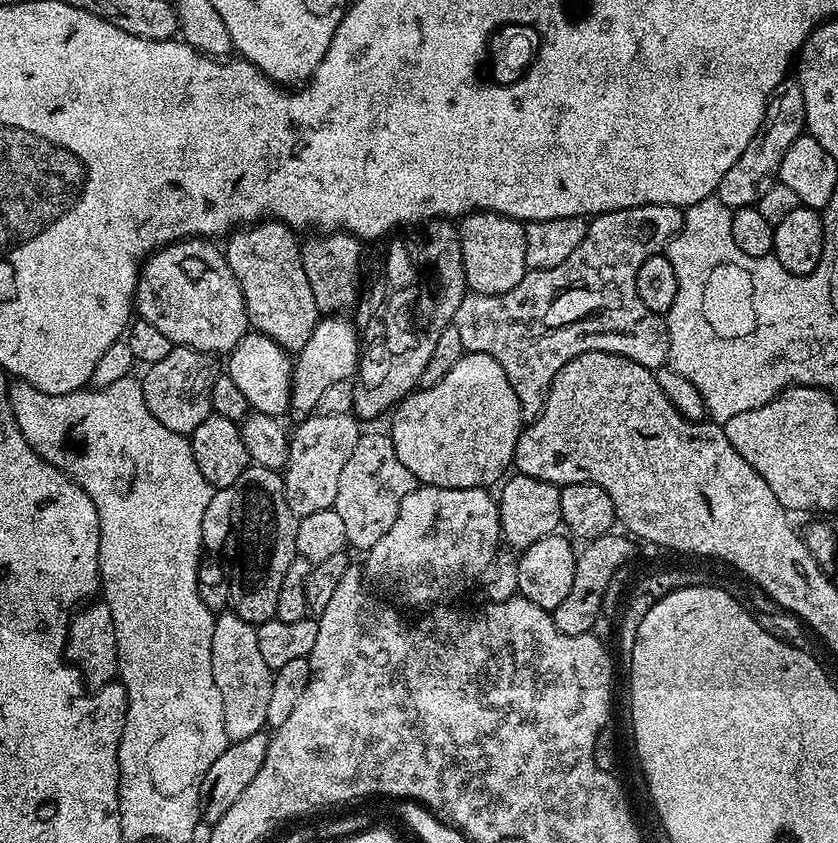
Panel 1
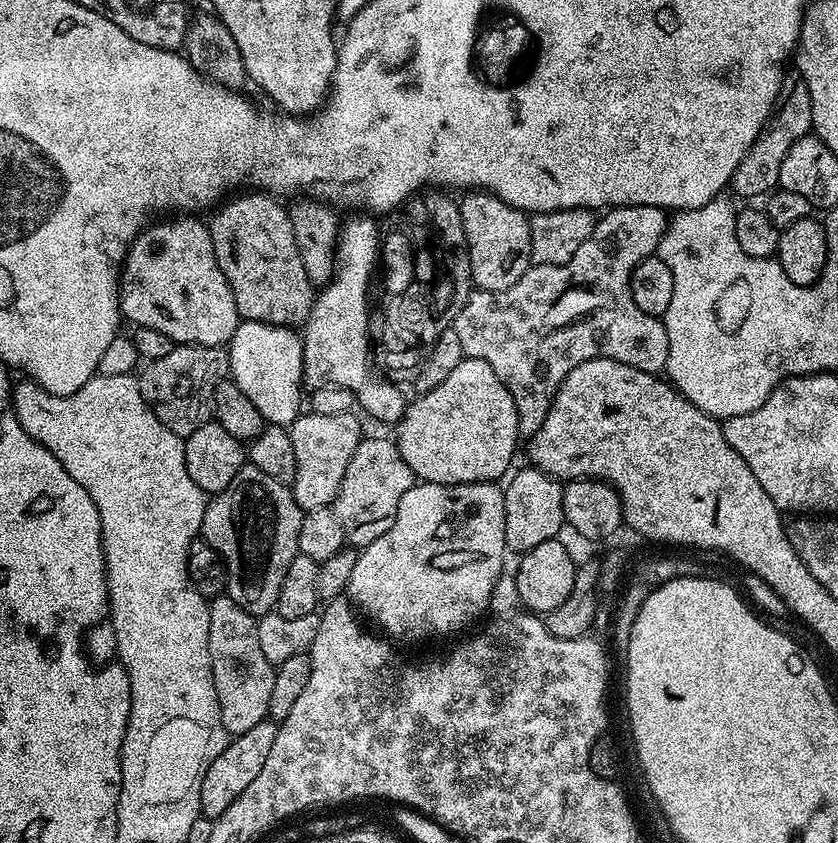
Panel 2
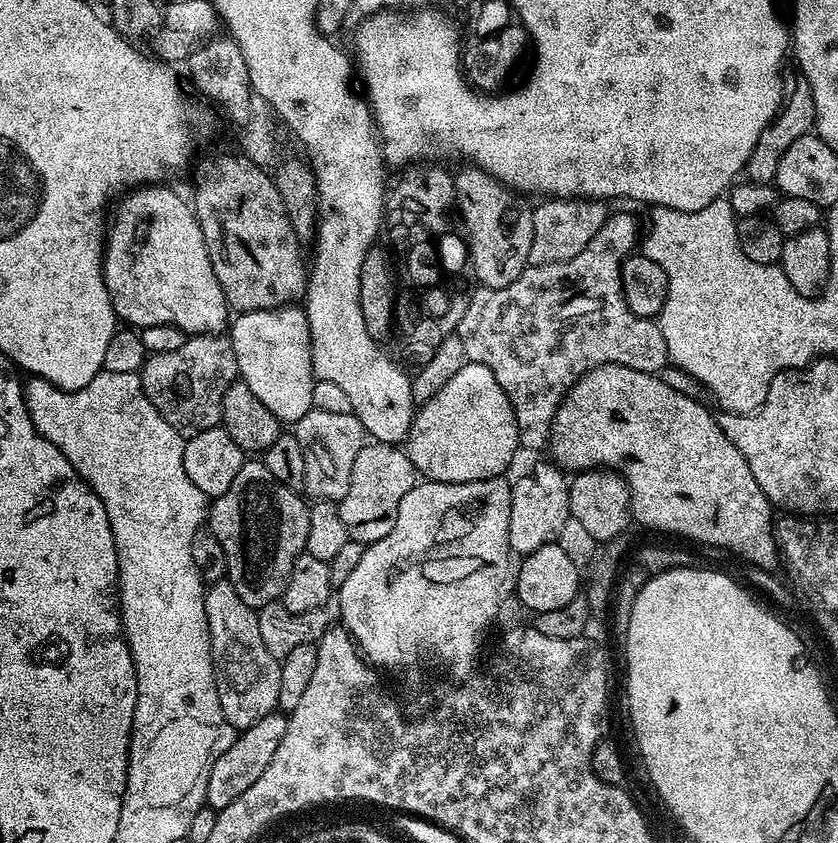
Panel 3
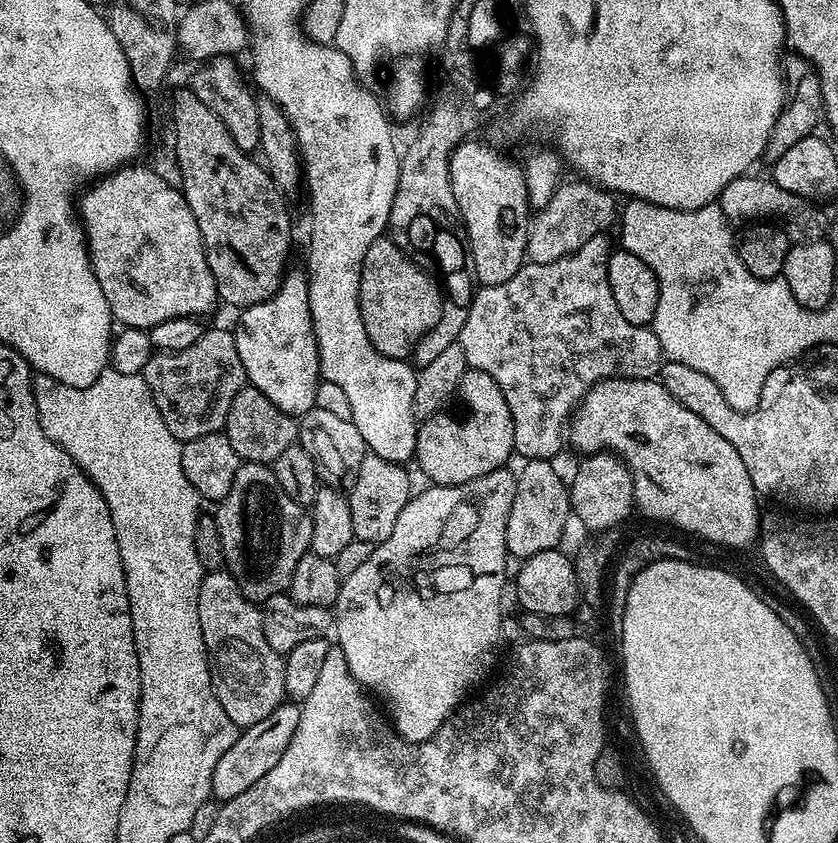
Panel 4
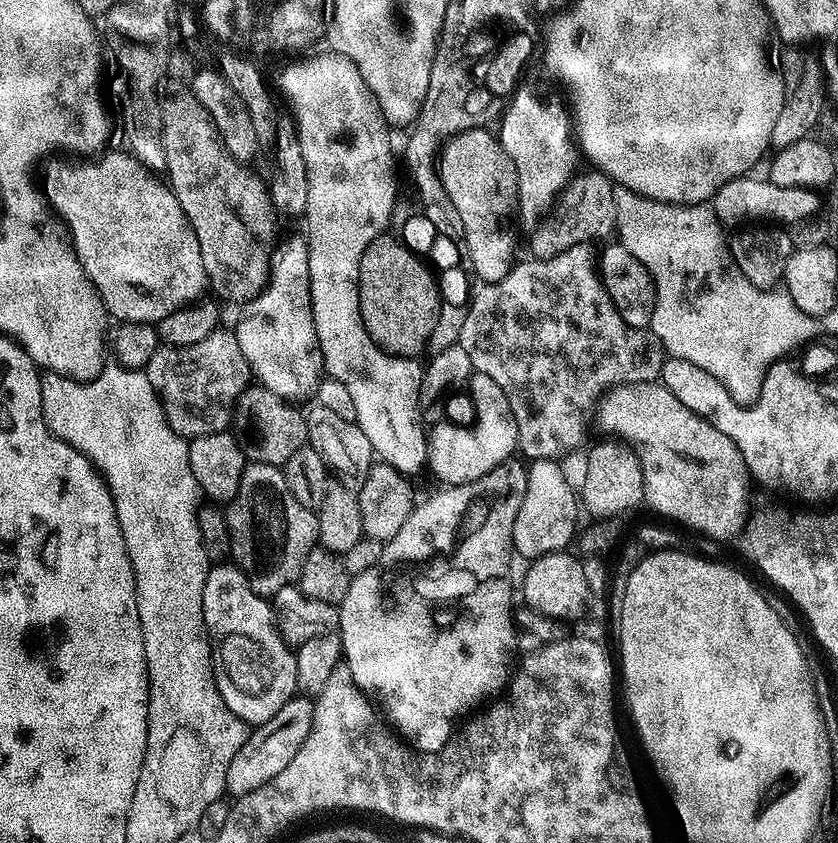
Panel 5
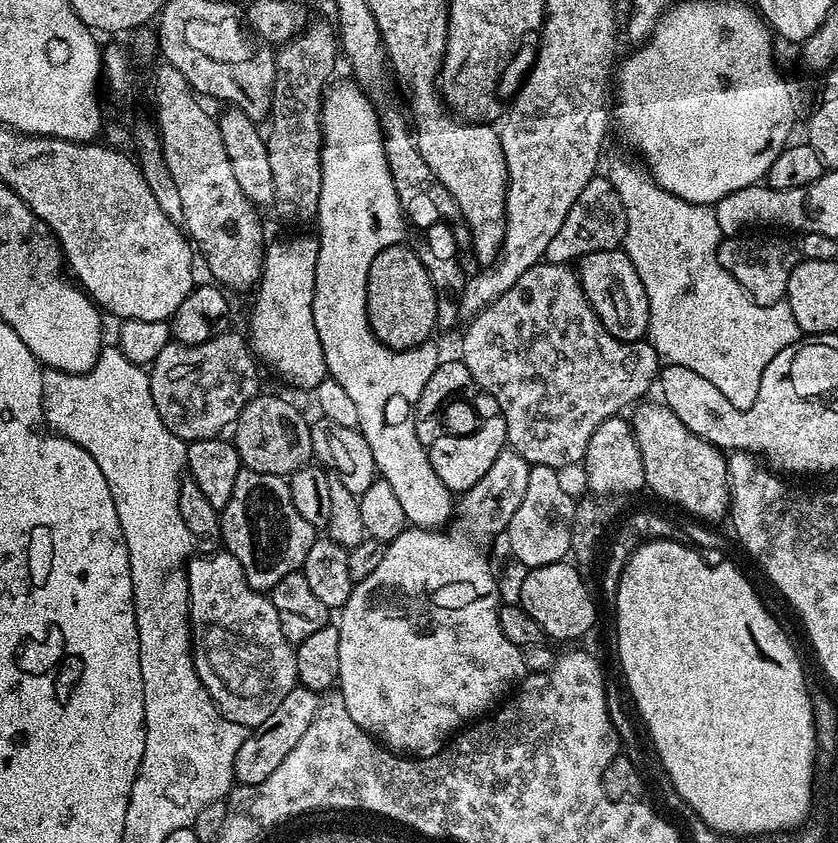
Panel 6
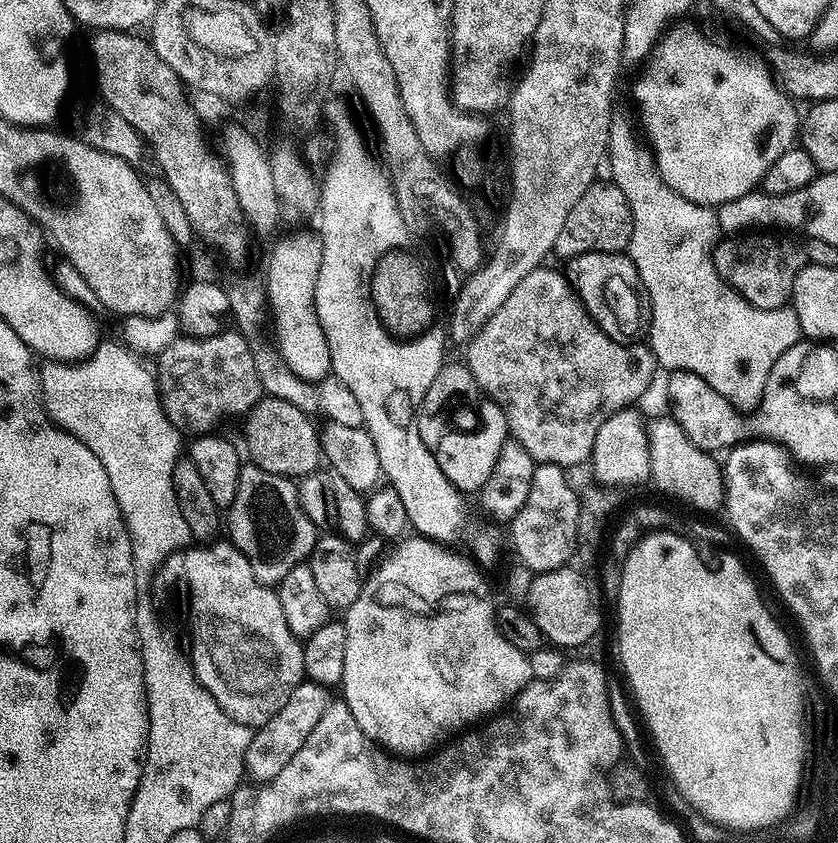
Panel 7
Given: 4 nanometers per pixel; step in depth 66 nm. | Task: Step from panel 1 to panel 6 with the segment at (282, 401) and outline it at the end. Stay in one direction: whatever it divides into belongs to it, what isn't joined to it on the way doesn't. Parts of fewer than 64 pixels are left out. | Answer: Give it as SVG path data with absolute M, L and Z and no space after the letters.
M296 236L290 240L284 240L276 243L274 246L269 245L265 251L264 257L264 269L261 272L261 280L256 290L258 294L254 308L252 310L252 316L250 318L250 334L248 333L248 340L253 353L264 363L264 361L272 366L282 377L285 378L286 383L291 387L296 387L301 390L314 390L317 385L324 379L327 379L328 367L325 364L325 354L322 352L321 339L318 338L317 326L314 324L313 316L313 292L316 285L317 278L317 260L318 260L318 246L319 239L315 236Z

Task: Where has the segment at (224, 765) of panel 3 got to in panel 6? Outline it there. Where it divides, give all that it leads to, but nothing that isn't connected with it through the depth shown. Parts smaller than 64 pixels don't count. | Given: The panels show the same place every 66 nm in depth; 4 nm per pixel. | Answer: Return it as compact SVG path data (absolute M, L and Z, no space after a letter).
M298 686L290 690L290 694L282 698L282 706L278 706L278 710L274 710L274 714L266 718L266 722L262 722L245 735L242 750L238 750L234 760L235 779L242 784L266 782L266 778L270 778L270 774L274 774L274 770L282 766L286 754L290 754L290 750L298 746L302 734L306 734L310 722L314 722L321 703L321 697L306 687Z

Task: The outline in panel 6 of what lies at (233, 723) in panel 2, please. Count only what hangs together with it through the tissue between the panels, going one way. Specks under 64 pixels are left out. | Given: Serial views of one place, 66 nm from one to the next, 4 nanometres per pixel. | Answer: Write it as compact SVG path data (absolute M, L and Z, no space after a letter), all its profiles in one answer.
M227 550L212 552L209 556L193 555L186 564L188 577L188 607L190 623L198 641L198 648L204 651L208 664L220 684L211 685L210 691L216 707L226 718L238 722L245 730L257 728L278 706L290 690L298 687L296 679L296 650L288 641L278 618L278 610L265 593L250 586L238 558L231 556Z

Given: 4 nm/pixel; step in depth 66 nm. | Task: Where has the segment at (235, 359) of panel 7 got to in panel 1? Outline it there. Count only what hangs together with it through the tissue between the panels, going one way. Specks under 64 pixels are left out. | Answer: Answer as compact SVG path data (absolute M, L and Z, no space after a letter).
M173 346L170 354L162 358L162 362L147 365L145 376L142 376L146 406L166 430L174 430L178 434L188 436L208 416L213 415L212 391L217 376L222 368L216 365L217 357L211 352L194 350L183 346Z

